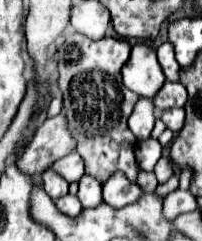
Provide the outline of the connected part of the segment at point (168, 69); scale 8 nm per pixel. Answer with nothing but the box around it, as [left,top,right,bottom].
[157,41,181,81]

